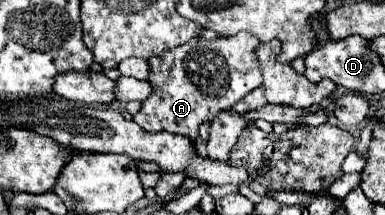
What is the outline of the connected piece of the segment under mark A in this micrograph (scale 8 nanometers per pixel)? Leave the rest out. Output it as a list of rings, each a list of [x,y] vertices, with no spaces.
[[[241,32],[227,38],[217,40],[199,40],[193,38],[193,42],[185,42],[173,50],[165,50],[165,54],[159,54],[157,58],[149,58],[149,84],[153,86],[153,94],[141,104],[141,110],[133,116],[133,120],[147,132],[173,132],[179,136],[189,138],[193,144],[199,138],[199,126],[203,122],[211,122],[221,110],[229,110],[235,102],[239,102],[245,94],[261,86],[261,68],[253,54],[253,50],[261,42],[249,34]]]

